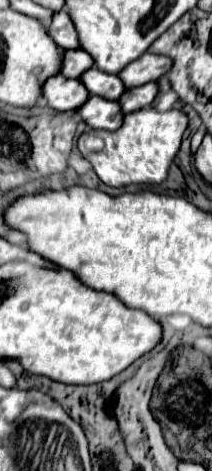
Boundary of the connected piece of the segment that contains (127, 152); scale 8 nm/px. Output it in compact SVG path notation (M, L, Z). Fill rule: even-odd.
M144 108L124 116L124 126L114 132L88 130L78 138L82 156L94 166L98 178L106 186L122 188L128 184L162 184L168 178L170 164L180 152L182 136L188 128L188 114L182 110L158 112Z

